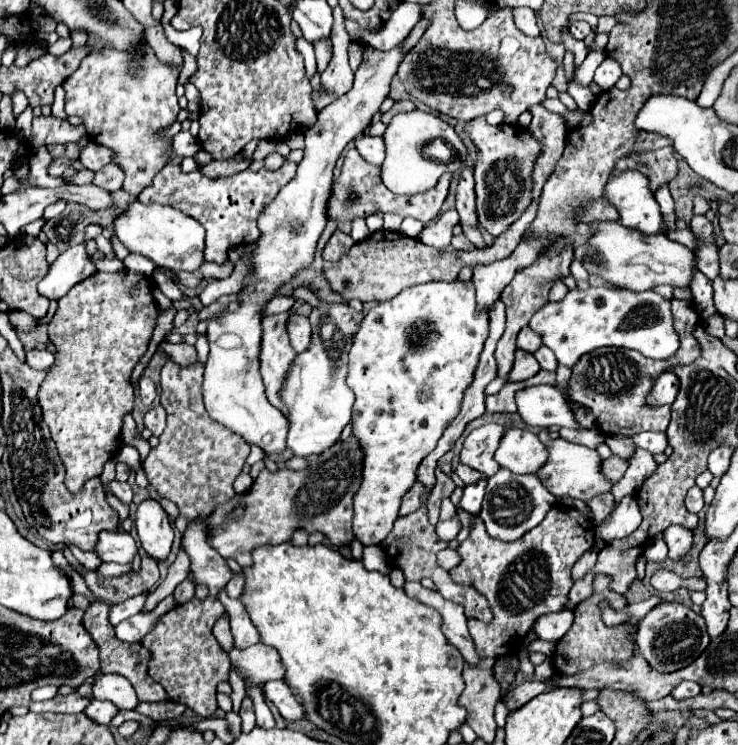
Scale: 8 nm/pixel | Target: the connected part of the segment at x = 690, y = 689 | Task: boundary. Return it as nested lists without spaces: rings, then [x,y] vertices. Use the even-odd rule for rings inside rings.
[[[682,682],[682,684],[678,684],[678,686],[670,692],[670,696],[672,696],[674,700],[686,700],[686,698],[692,698],[692,696],[696,696],[696,694],[700,694],[700,684],[696,684],[696,682]]]

